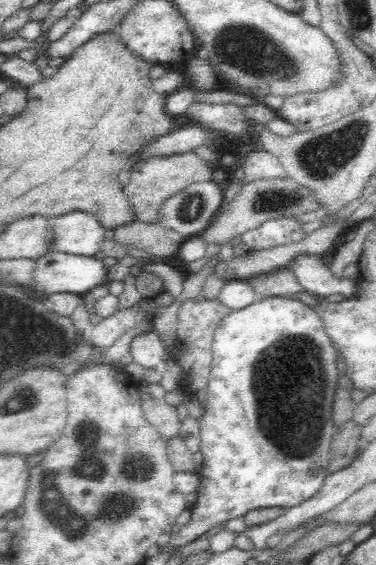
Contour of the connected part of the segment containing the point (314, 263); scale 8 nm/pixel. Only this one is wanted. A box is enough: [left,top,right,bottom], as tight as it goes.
[283,253,358,299]

